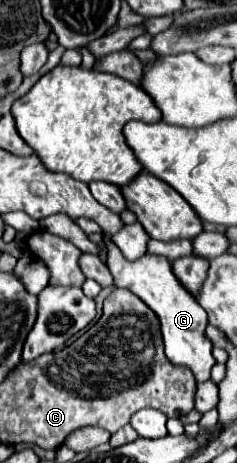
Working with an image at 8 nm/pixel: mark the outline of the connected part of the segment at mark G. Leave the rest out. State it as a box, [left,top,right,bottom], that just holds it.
[105,236,215,384]

